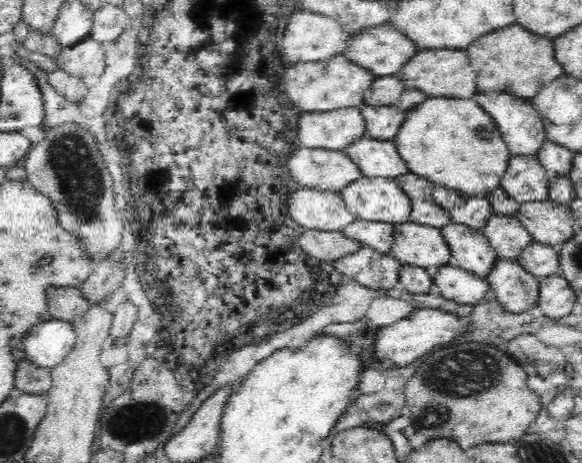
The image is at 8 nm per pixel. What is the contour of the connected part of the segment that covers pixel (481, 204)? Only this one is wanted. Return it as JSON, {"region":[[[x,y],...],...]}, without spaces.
{"region":[[[479,196],[463,197],[450,211],[453,222],[462,223],[477,230],[485,227],[485,223],[494,214],[487,196],[483,198]]]}

